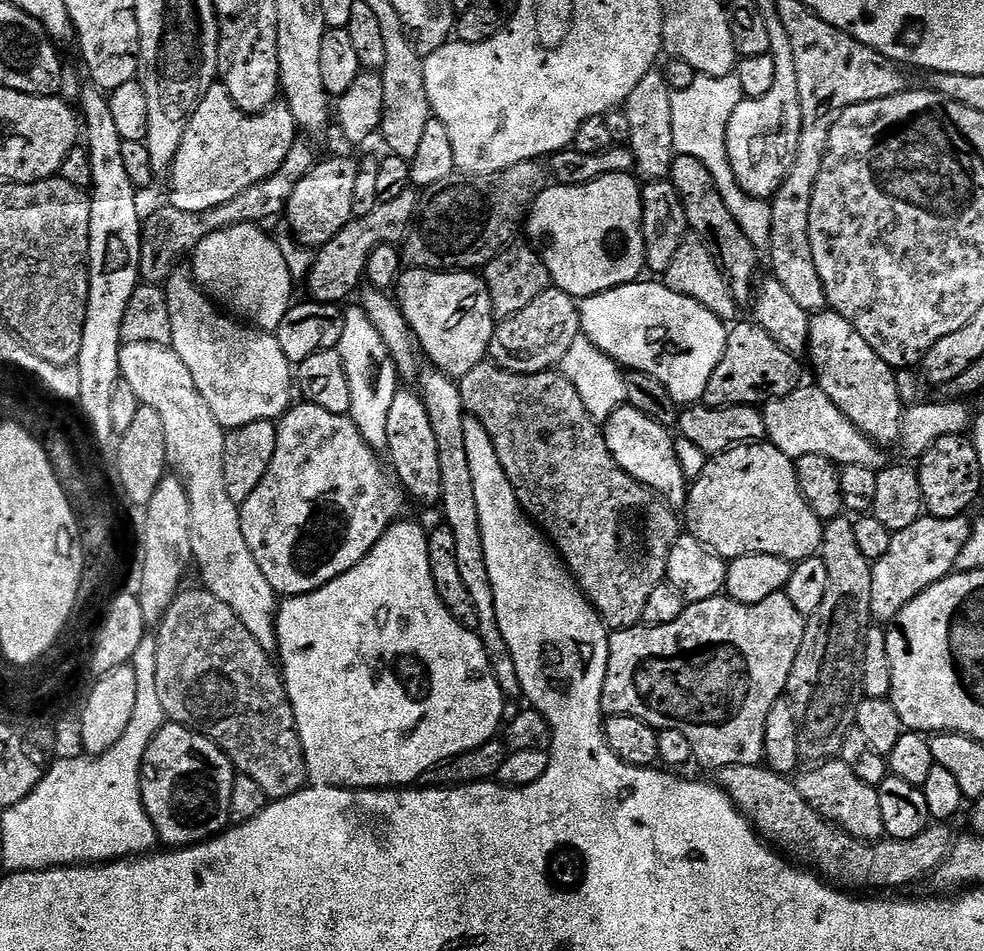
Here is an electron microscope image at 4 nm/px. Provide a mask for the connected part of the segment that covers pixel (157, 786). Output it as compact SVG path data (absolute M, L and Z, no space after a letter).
M165 723L164 728L158 730L158 734L154 734L154 738L150 742L150 746L146 750L146 754L140 763L140 793L142 794L142 802L144 803L146 814L150 818L150 822L156 831L157 841L159 841L161 845L175 850L178 848L191 848L194 844L202 844L205 840L219 836L230 824L230 790L234 790L234 782L236 781L237 775L238 773L236 769L232 767L230 758L214 741L208 740L200 732L194 732L190 728L183 728L181 724Z

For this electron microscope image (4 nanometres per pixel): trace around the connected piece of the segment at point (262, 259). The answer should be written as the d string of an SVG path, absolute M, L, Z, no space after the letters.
M239 224L202 238L190 257L190 275L221 309L249 325L261 328L263 332L275 333L276 327L280 325L282 318L286 318L288 309L294 303L294 279L283 258L281 245L276 240L272 241L264 231L258 224Z

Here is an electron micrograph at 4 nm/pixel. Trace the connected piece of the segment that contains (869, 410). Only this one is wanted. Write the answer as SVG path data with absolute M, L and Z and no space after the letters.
M825 310L811 317L810 338L808 339L807 359L812 359L812 368L816 371L815 383L854 422L854 426L872 439L877 446L896 444L900 439L900 422L906 411L905 401L900 399L900 387L896 381L897 373L836 312Z

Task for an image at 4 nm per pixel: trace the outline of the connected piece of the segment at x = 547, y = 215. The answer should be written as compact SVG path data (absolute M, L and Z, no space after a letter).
M623 172L603 176L582 186L556 184L541 192L539 198L532 203L532 210L528 214L527 239L539 252L555 287L571 296L583 298L609 292L623 284L635 284L643 277L640 275L645 275L640 190L637 177Z

